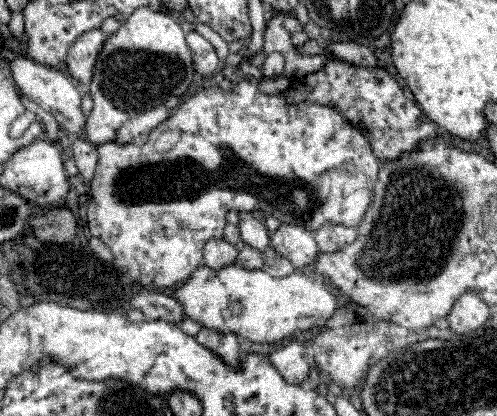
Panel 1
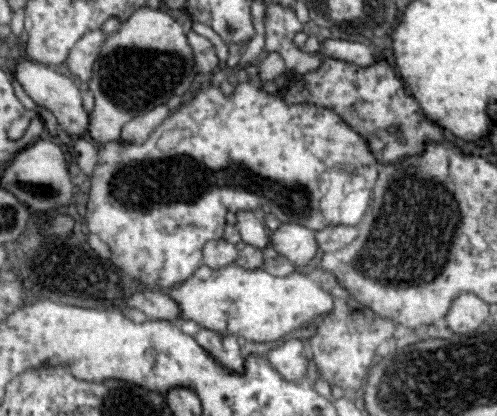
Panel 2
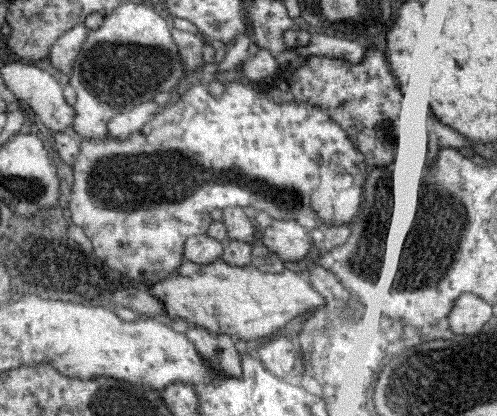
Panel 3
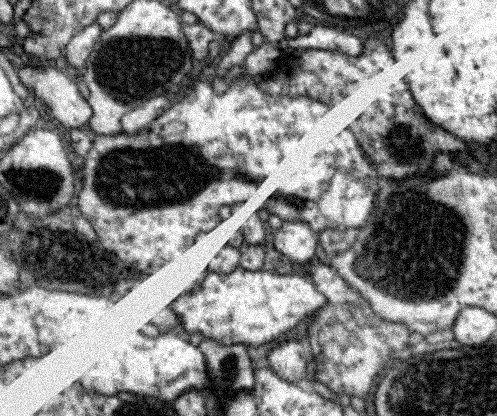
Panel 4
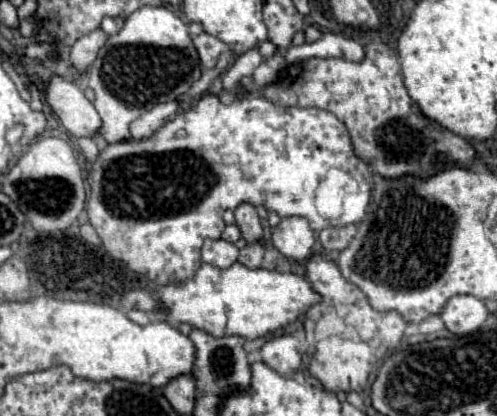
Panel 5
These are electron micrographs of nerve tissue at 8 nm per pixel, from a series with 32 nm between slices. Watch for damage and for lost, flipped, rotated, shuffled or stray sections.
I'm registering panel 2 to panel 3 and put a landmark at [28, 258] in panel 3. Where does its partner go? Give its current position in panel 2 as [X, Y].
[42, 261]

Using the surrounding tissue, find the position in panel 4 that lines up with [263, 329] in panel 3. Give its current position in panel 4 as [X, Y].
[274, 335]

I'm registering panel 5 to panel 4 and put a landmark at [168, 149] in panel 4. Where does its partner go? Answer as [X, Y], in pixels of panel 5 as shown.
[173, 155]

